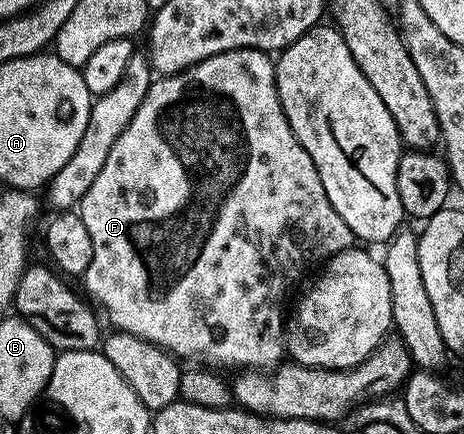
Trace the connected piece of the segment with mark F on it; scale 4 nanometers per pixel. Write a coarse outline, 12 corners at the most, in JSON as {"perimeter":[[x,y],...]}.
{"perimeter":[[273,59],[153,81],[80,201],[87,297],[208,368],[286,358],[354,237]]}

